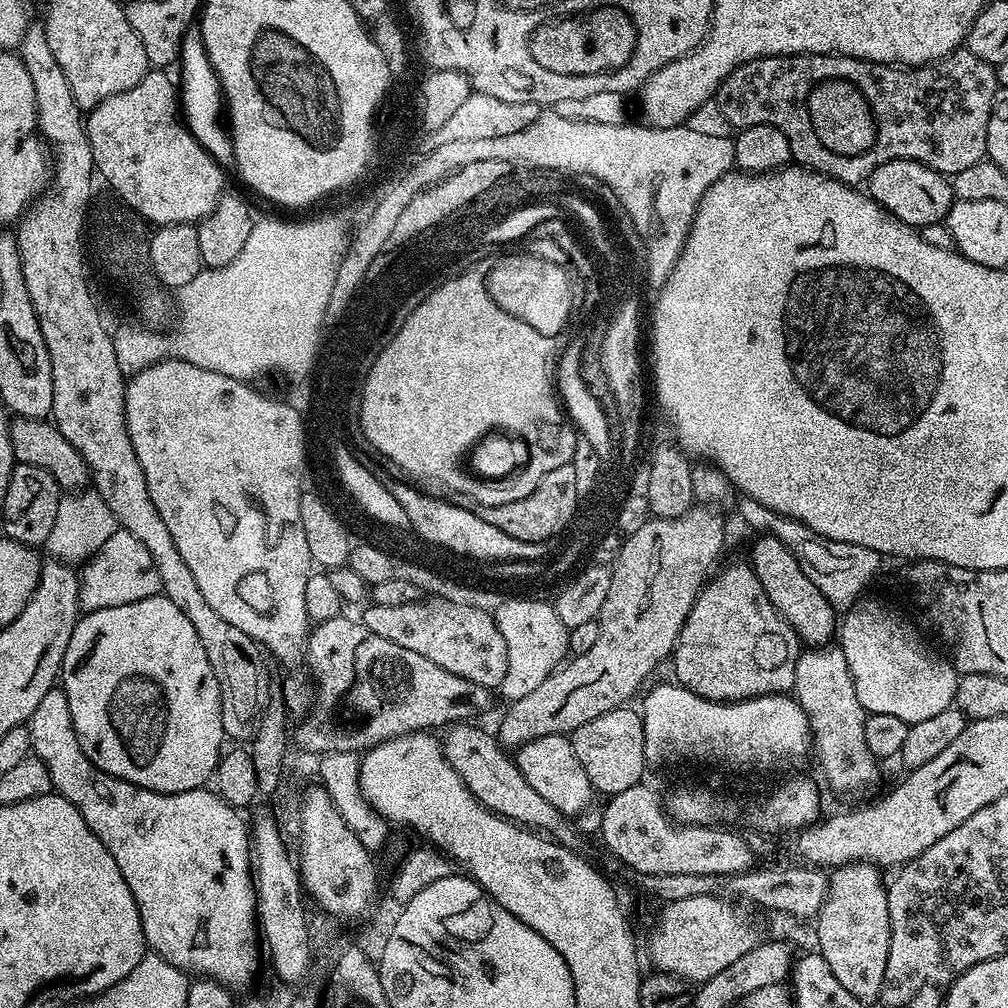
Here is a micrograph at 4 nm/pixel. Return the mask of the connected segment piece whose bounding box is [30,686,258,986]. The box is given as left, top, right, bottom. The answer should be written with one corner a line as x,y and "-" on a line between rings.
57,686
50,689
46,698
42,698
39,710
33,714
30,721
30,731
32,734
32,752
50,770
52,787
66,802
70,802
86,818
86,826
94,830
98,842
110,850
110,858
118,862
118,870
122,878
126,878
126,886
130,886
130,894
134,894
136,904
140,908
140,921
144,931
145,945
155,955
161,956
166,962
170,962
174,967
182,969
185,974
199,974
204,978
211,978
220,981
225,986
232,984
242,984
252,976
252,970
256,966
256,956
254,954
254,938
258,936
258,921
256,918
256,889
250,879
250,828
244,825
244,820
239,811
229,805
220,795
207,787
195,788
189,792
178,792
169,794
166,792
151,792
145,788
137,788
136,785
126,782
117,776
111,776
102,771
90,758
86,758
84,751
80,749
78,734
72,725
70,718
70,702
66,702
66,694
63,687

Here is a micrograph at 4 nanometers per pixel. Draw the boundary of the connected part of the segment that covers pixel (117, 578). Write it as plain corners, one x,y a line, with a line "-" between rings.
118,530
87,561
82,568
80,607
93,612
110,606
126,606
126,602
138,602
142,598
161,595
162,589
154,558
134,534

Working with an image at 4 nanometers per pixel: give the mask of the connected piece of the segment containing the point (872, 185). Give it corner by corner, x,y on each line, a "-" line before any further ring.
891,160
875,168
868,175
866,192
891,216
917,230
922,226
941,223
947,217
954,199
949,177
913,160

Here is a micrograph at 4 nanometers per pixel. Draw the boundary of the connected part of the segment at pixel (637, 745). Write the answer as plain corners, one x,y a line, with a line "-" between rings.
632,706
615,708
593,718
570,733
570,739
578,762
582,762
582,770
586,770
586,778
590,778
597,793
605,792
605,797
611,798
645,779
644,718

